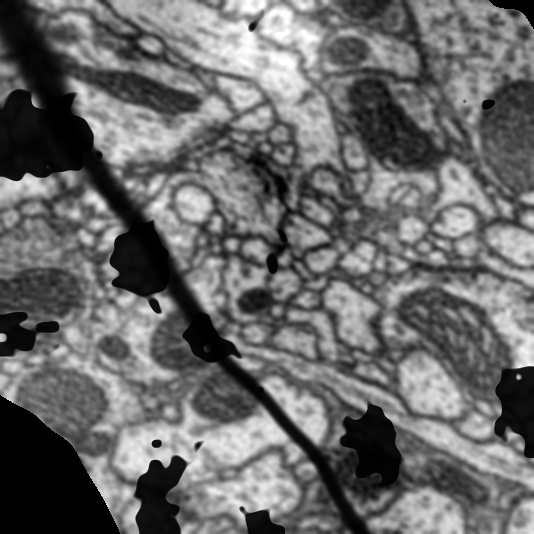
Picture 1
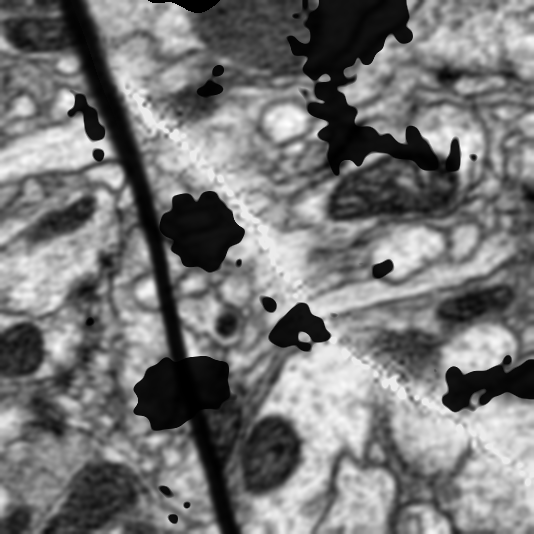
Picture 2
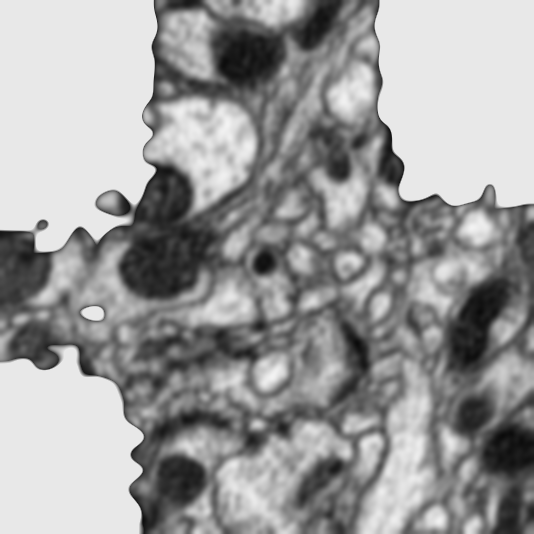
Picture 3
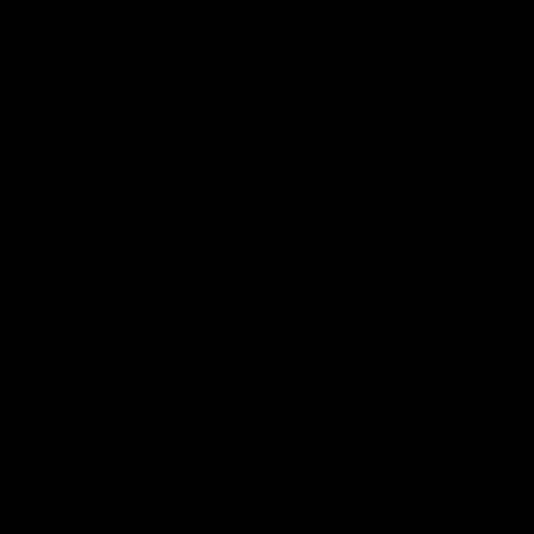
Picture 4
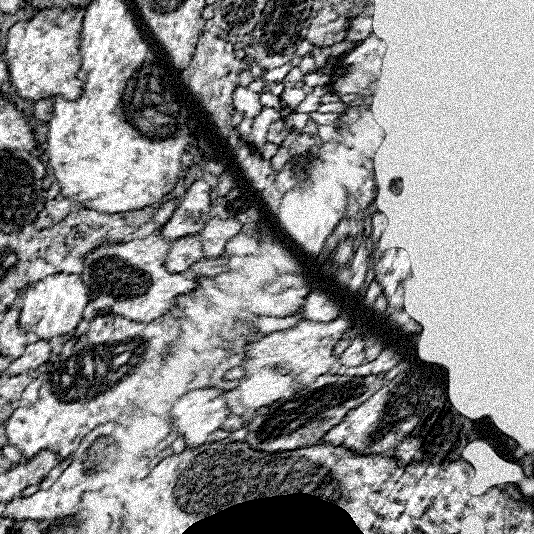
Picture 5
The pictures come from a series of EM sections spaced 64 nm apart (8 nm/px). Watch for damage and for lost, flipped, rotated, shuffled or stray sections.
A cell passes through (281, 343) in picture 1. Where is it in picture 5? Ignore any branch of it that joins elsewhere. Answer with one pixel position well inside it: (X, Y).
(186, 251)

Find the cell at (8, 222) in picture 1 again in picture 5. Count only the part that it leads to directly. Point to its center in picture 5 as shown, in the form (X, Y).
(361, 27)

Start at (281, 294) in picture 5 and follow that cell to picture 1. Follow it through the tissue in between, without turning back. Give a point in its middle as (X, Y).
(299, 234)

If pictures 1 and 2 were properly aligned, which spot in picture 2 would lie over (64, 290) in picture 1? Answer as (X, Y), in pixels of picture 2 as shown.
(117, 482)

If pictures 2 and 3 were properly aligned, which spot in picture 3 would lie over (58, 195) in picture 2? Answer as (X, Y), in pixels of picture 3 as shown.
(332, 503)

